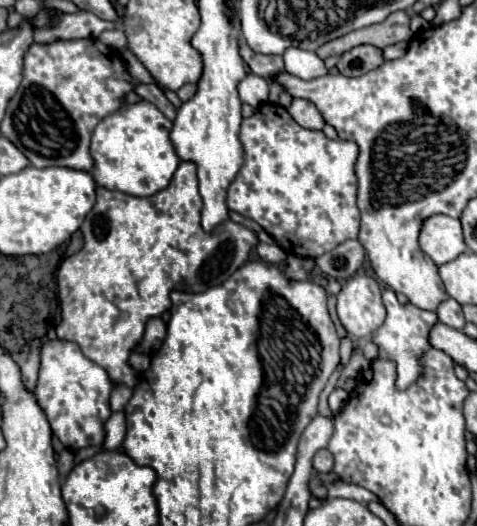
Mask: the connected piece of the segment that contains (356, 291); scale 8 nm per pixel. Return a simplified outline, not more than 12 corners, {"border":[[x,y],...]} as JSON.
{"border":[[355,276],[337,294],[337,316],[355,340],[385,320],[381,290]]}

